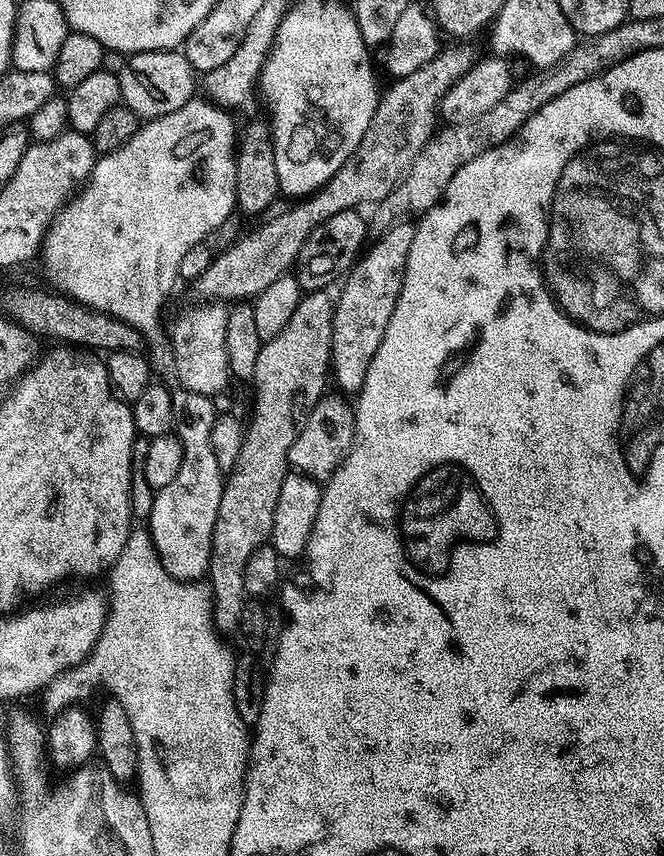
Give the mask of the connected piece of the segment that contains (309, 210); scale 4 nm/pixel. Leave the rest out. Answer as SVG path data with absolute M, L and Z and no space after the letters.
M456 42L453 44L456 44L453 48L441 47L435 58L426 62L426 66L414 70L414 74L406 74L393 79L391 81L393 84L388 89L383 89L378 106L374 110L374 118L370 118L370 126L366 126L366 134L362 134L362 142L358 142L358 150L341 166L338 174L334 174L334 178L330 178L330 182L323 184L311 196L293 203L296 204L293 208L278 213L273 220L265 219L260 222L265 222L265 224L258 225L253 232L248 232L241 240L234 241L221 256L219 253L213 259L209 269L194 284L194 287L204 295L201 297L211 298L216 302L248 302L260 296L262 290L266 290L266 286L270 286L272 282L278 282L278 278L289 275L290 269L300 257L300 251L306 238L310 238L312 231L318 226L322 226L322 222L326 222L326 218L334 218L334 214L363 209L363 204L375 206L403 182L414 158L418 158L418 154L437 131L436 120L438 121L440 103L444 100L444 95L450 90L450 86L454 86L454 82L462 79L477 62L478 53L468 45L471 43Z

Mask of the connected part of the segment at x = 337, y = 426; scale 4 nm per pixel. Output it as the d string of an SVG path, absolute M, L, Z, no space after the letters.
M325 394L311 408L302 427L294 438L294 446L290 446L288 463L303 476L317 482L327 482L334 470L348 456L352 443L356 441L356 413L349 397L344 394Z

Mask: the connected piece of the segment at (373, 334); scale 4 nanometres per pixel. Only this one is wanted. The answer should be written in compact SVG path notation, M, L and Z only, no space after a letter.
M408 222L383 229L379 233L380 241L357 259L352 271L343 281L344 289L340 296L338 292L338 299L334 304L336 313L332 319L330 369L334 384L340 387L337 389L341 393L359 393L362 382L366 382L366 370L370 370L370 362L374 362L378 346L382 346L382 334L386 334L390 314L394 314L394 306L402 290L406 258L410 254L410 245L414 243L415 233L415 227Z

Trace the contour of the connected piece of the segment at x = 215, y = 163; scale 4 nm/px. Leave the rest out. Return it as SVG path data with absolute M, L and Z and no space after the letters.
M193 98L190 102L186 102L186 106L182 106L182 110L174 110L170 114L166 114L165 116L157 116L156 119L150 120L144 123L141 123L140 127L137 128L136 133L129 138L129 140L121 146L121 148L116 148L112 152L103 153L97 159L96 165L94 166L94 170L92 171L92 175L88 177L87 180L84 181L82 187L69 199L68 203L61 208L60 212L52 219L52 224L48 227L48 235L44 238L44 243L42 245L42 257L44 256L44 272L48 275L48 280L53 289L57 293L63 294L68 297L68 299L75 301L77 304L82 304L86 308L92 308L95 312L104 312L107 316L113 316L114 318L118 318L122 322L126 322L130 326L134 326L141 334L143 334L144 338L144 348L147 349L146 359L149 364L153 366L159 366L160 363L163 362L163 356L166 356L165 348L171 347L172 338L169 332L169 329L166 327L166 320L164 324L164 303L168 300L168 295L172 292L172 287L175 286L176 282L178 283L179 277L179 266L181 265L182 258L185 257L187 253L194 246L198 246L199 244L205 243L209 238L208 235L211 232L216 232L220 227L223 226L224 223L227 222L228 219L231 218L232 212L235 213L237 211L236 207L236 153L238 151L238 124L236 128L236 124L232 121L233 113L231 111L219 108L216 104L209 102L204 98Z

